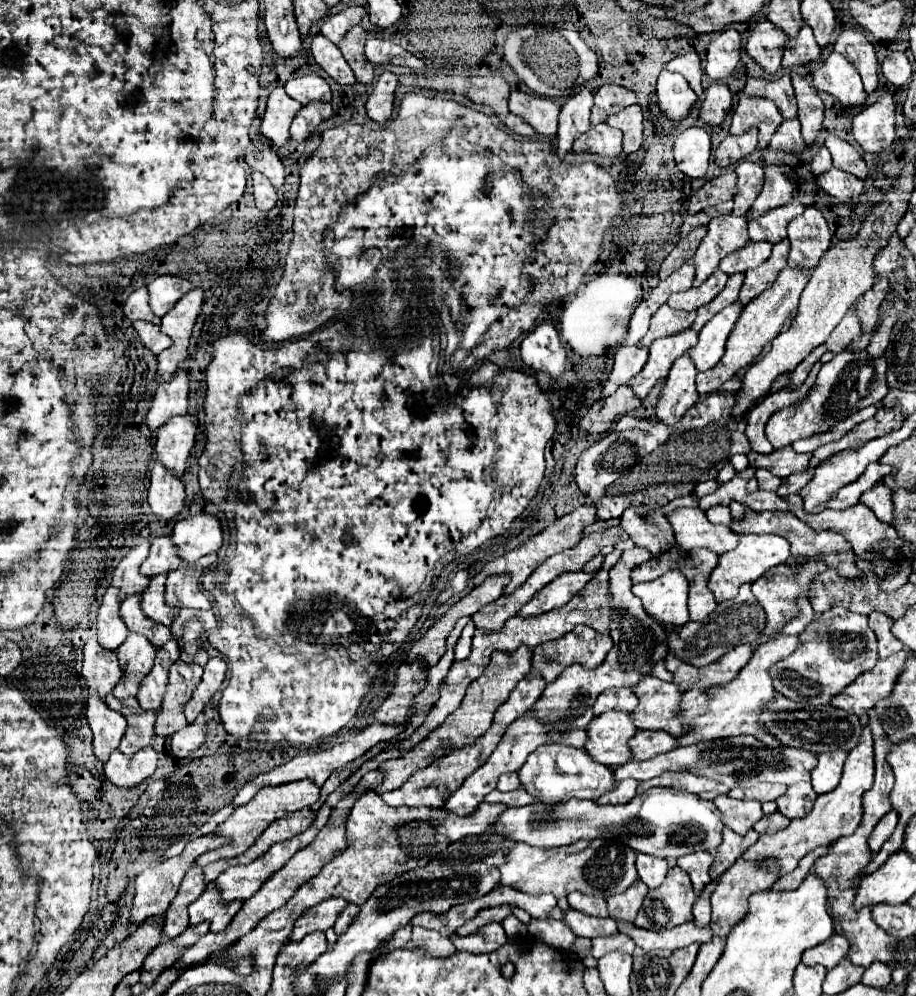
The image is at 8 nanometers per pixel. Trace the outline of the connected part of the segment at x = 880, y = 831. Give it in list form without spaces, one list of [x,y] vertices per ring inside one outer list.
[[[889,811],[879,823],[877,823],[877,827],[873,829],[873,833],[871,833],[871,837],[869,837],[869,849],[873,851],[873,853],[877,853],[879,849],[881,849],[881,845],[889,839],[889,835],[891,835],[891,831],[895,829],[895,825],[897,825],[897,811]]]

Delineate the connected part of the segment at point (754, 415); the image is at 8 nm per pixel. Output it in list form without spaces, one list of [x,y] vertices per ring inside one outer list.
[[[811,369],[809,377],[805,379],[805,383],[793,391],[789,389],[781,389],[777,393],[771,393],[767,395],[761,403],[757,403],[751,411],[749,411],[749,417],[747,417],[747,429],[745,429],[745,435],[751,443],[751,449],[755,453],[771,453],[773,451],[773,445],[767,441],[765,437],[765,423],[769,421],[769,417],[779,411],[781,407],[789,407],[791,403],[799,401],[801,397],[807,395],[807,391],[811,389],[811,385],[815,383],[815,377],[817,377],[817,371],[819,369]]]

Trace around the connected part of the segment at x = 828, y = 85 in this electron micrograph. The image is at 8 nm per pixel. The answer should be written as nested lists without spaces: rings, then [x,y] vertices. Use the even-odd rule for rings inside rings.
[[[831,53],[823,63],[815,65],[813,85],[833,95],[843,107],[859,107],[867,101],[857,69],[839,53]]]

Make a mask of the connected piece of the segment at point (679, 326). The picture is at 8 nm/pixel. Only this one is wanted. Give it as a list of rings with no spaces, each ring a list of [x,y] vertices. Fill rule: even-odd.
[[[663,305],[659,307],[659,311],[653,315],[651,319],[651,327],[647,331],[647,335],[639,341],[639,345],[643,347],[649,347],[655,339],[659,337],[667,337],[667,335],[675,335],[679,331],[685,331],[693,325],[695,321],[695,311],[691,313],[685,313],[685,311],[677,311],[677,309],[671,309],[669,305]]]

